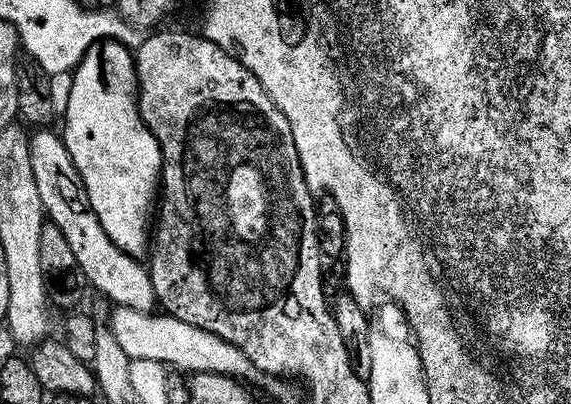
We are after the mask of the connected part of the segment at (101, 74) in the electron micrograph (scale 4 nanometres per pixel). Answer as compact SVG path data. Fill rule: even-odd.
M99 40L90 46L72 71L71 99L63 114L65 146L87 187L91 207L103 223L103 231L127 255L144 258L151 249L151 214L161 180L161 148L155 135L145 126L137 105L137 66L131 50L115 40Z

